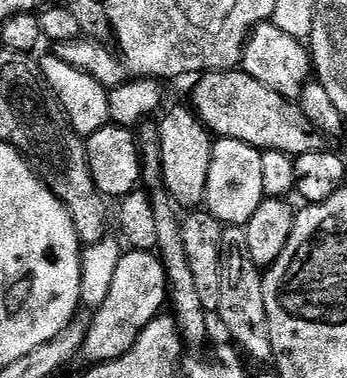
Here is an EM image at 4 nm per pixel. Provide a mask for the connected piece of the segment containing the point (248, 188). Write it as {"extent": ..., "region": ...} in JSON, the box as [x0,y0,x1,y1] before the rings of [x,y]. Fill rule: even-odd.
{"extent":[203,139,265,227],"region":[[[232,139],[214,140],[203,186],[203,201],[206,201],[208,211],[217,220],[238,227],[245,226],[265,198],[260,150]]]}

